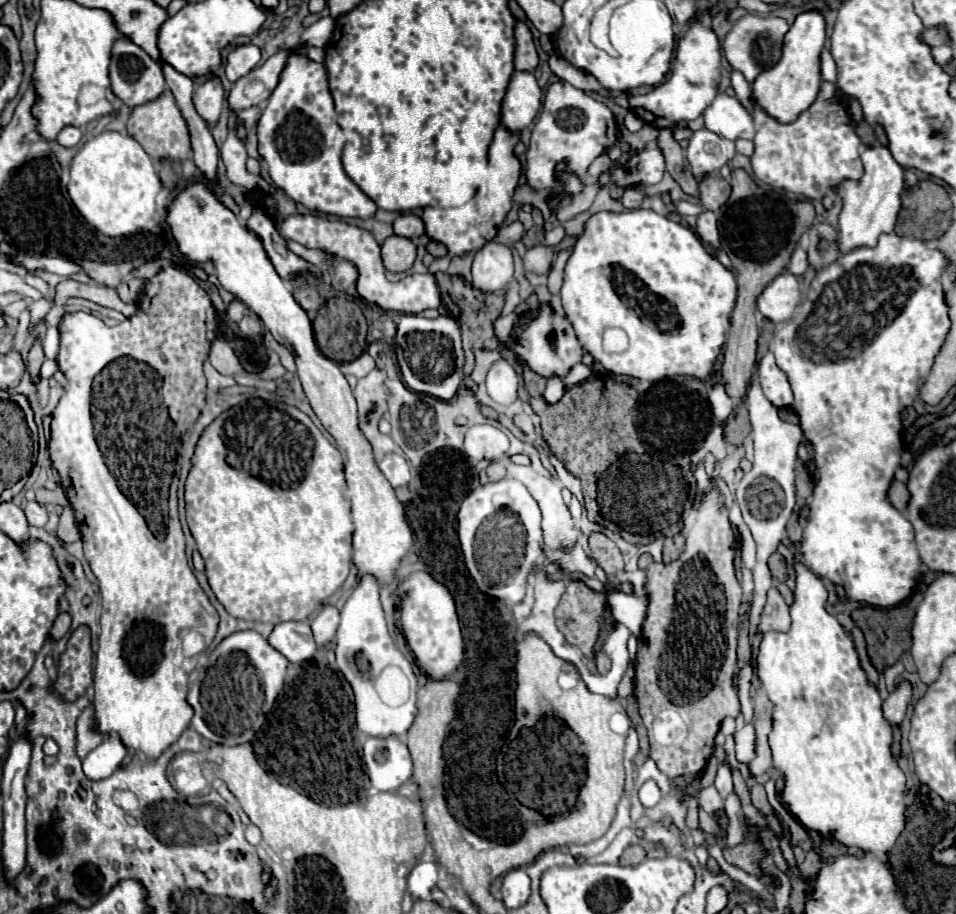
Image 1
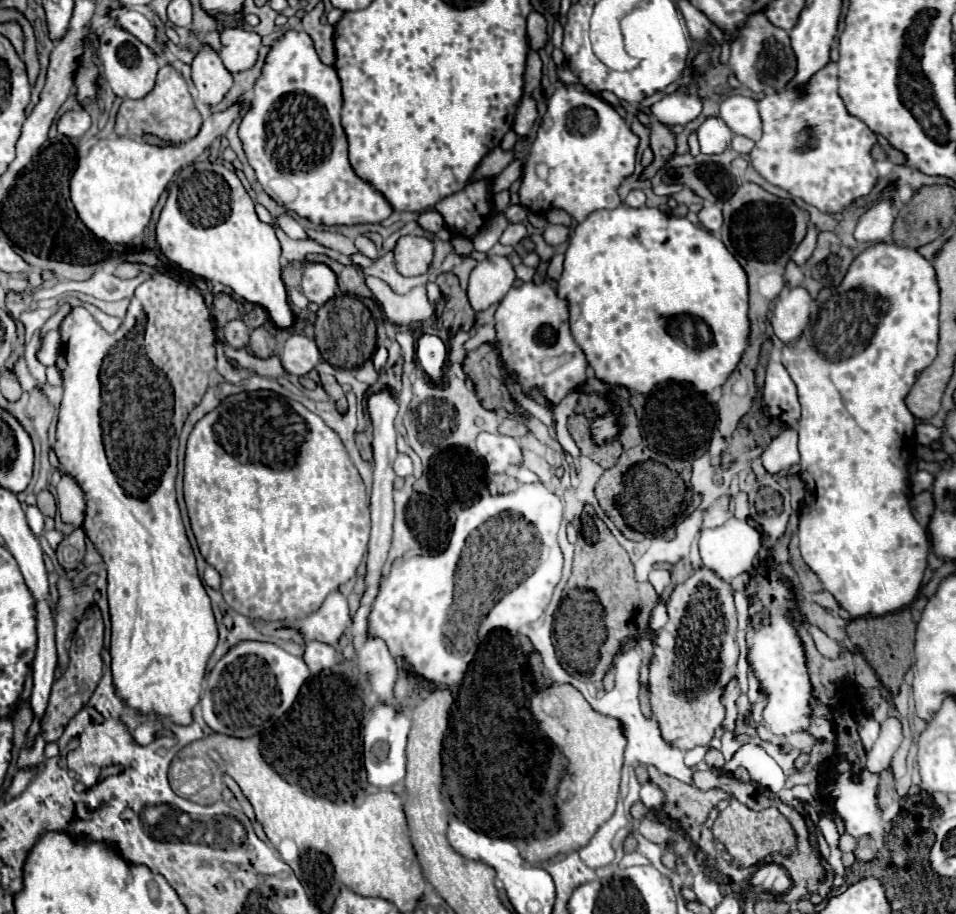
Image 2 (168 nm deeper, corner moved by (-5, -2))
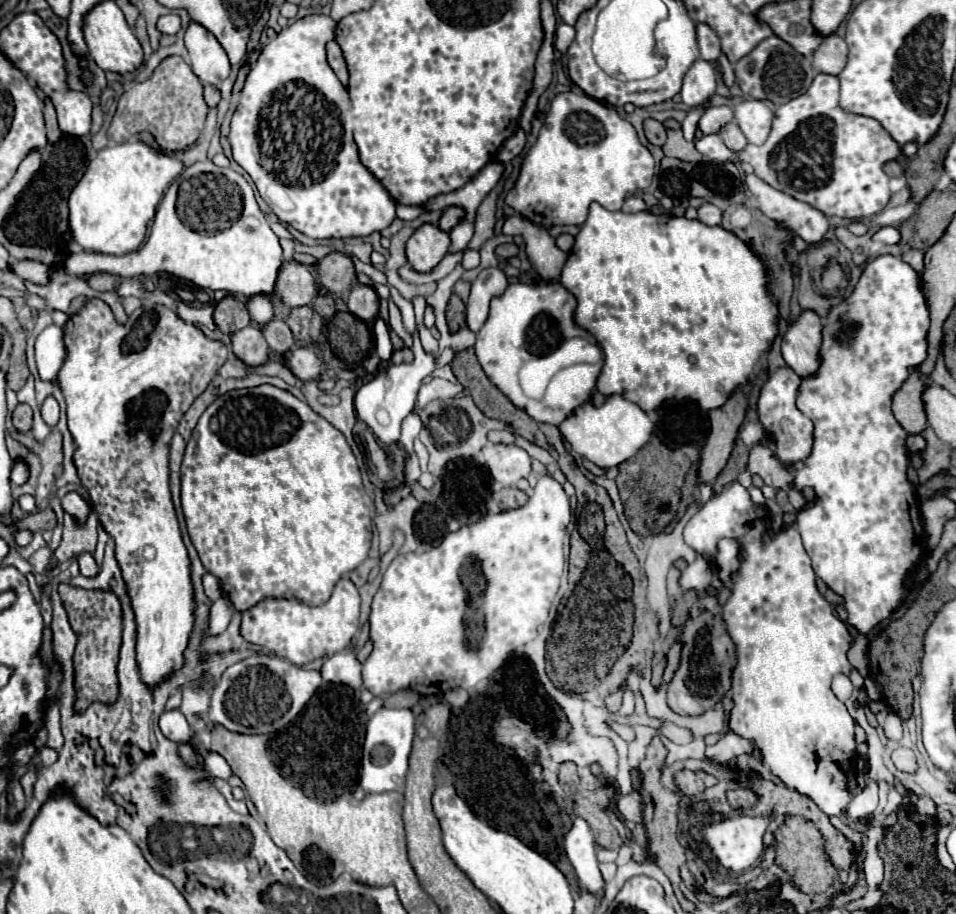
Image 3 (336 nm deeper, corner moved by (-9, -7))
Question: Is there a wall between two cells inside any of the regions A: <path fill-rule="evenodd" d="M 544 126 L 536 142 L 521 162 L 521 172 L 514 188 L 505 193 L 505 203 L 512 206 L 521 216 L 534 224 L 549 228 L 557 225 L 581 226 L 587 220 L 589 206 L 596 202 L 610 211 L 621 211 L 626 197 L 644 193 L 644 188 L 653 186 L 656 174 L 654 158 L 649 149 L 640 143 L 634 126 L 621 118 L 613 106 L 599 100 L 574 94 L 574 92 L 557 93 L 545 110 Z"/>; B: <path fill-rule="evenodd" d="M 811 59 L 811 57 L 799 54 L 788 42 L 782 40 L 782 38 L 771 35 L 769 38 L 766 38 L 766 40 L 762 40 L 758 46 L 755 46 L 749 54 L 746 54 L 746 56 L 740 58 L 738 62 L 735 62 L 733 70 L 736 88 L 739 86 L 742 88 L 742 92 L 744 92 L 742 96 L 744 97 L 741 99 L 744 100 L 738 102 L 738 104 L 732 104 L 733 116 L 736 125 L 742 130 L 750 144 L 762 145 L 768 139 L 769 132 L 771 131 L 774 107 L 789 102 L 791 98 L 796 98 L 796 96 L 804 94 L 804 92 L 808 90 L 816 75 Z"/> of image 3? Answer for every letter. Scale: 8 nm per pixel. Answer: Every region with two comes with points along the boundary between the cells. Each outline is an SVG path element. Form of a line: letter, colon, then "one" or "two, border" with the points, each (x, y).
A: one
B: two, border (744, 97), (761, 99), (774, 106)

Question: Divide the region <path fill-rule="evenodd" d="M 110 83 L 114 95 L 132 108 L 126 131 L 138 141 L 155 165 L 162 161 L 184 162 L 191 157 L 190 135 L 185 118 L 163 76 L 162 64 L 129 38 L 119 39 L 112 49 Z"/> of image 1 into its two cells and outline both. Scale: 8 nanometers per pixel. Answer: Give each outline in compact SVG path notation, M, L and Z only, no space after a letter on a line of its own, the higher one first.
M129 38L119 39L114 44L110 63L110 83L114 95L117 95L118 99L131 108L154 101L168 90L162 64L152 59L144 49L132 43Z
M170 90L157 97L154 101L148 101L139 107L132 108L129 120L127 121L126 131L130 137L138 141L149 154L155 165L162 161L184 162L191 157L190 135L185 118Z

